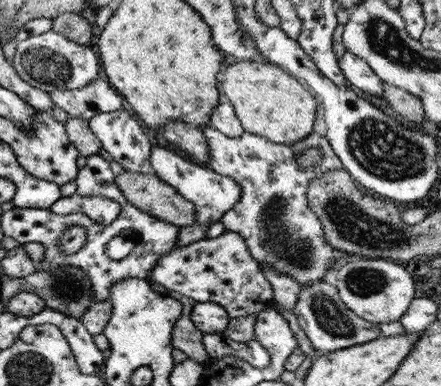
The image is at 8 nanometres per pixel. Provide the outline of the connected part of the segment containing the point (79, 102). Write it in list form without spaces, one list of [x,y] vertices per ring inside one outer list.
[[[101,73],[82,88],[48,92],[53,106],[67,112],[69,117],[88,120],[95,114],[122,109],[124,99],[108,84]]]

